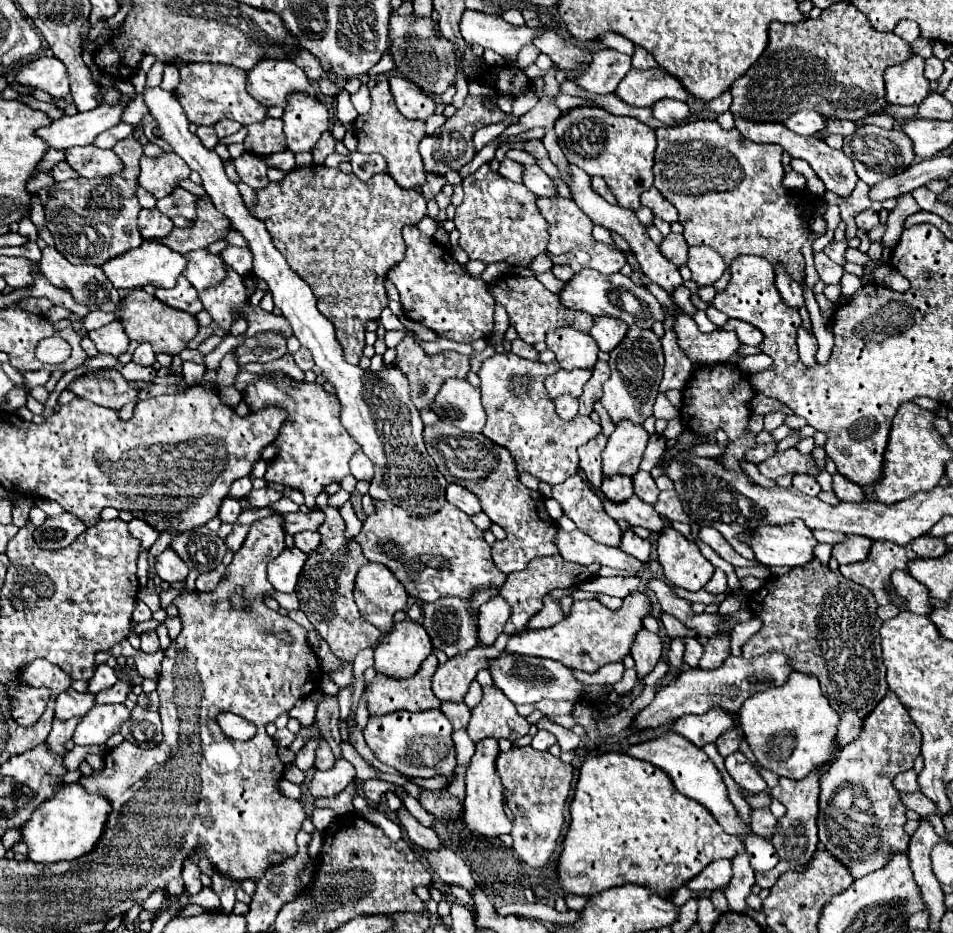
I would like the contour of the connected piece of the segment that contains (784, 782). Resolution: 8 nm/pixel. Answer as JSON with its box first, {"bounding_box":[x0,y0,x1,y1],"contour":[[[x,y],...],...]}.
{"bounding_box":[756,767,828,889],"contour":[[[822,767],[814,773],[810,773],[808,777],[800,779],[800,781],[792,781],[792,779],[780,779],[780,783],[772,789],[772,797],[778,799],[780,803],[786,805],[786,815],[778,819],[778,825],[776,825],[776,833],[772,837],[772,845],[780,857],[778,865],[770,871],[758,871],[756,873],[756,883],[762,887],[762,889],[770,889],[776,879],[792,869],[790,863],[800,863],[804,865],[806,861],[810,861],[814,849],[816,849],[816,843],[818,843],[818,827],[816,827],[816,815],[818,815],[818,793],[820,793],[820,787],[818,787],[818,779],[820,775],[826,771],[828,767]]]}

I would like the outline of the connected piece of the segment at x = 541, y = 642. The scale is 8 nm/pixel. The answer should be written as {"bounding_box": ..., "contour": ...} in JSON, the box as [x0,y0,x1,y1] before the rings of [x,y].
{"bounding_box":[506,591,652,673],"contour":[[[636,591],[628,595],[620,609],[612,611],[604,607],[600,601],[574,601],[570,609],[570,617],[560,621],[558,625],[542,631],[526,629],[518,637],[514,635],[508,641],[506,651],[520,653],[520,655],[534,655],[534,657],[548,657],[564,663],[570,669],[580,669],[586,673],[596,673],[600,667],[608,663],[622,661],[630,649],[636,633],[642,629],[642,619],[652,615],[652,603],[646,593]]]}

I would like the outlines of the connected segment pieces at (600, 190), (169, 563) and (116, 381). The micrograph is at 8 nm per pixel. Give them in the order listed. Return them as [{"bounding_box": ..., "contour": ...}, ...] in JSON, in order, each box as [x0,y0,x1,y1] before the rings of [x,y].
[{"bounding_box":[592,177,616,203],"contour":[[[592,177],[592,189],[594,189],[598,195],[602,195],[606,201],[616,203],[616,197],[612,195],[612,191],[608,189],[608,185],[604,183],[604,179],[602,179],[602,177]]]},{"bounding_box":[156,549,190,583],"contour":[[[166,549],[162,555],[156,557],[156,571],[158,577],[168,583],[182,583],[188,577],[190,569],[172,549]]]},{"bounding_box":[68,371,138,409],"contour":[[[88,371],[80,377],[74,377],[68,387],[78,397],[98,403],[110,409],[122,409],[126,403],[138,397],[138,389],[130,387],[130,383],[122,377],[120,371]]]}]

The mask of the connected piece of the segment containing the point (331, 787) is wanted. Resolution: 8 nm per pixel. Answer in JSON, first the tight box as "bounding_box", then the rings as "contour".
{"bounding_box":[308,759,356,797],"contour":[[[338,759],[334,769],[324,771],[324,773],[322,771],[314,773],[312,781],[308,783],[308,791],[312,797],[334,797],[354,777],[356,777],[356,769],[346,759]]]}

